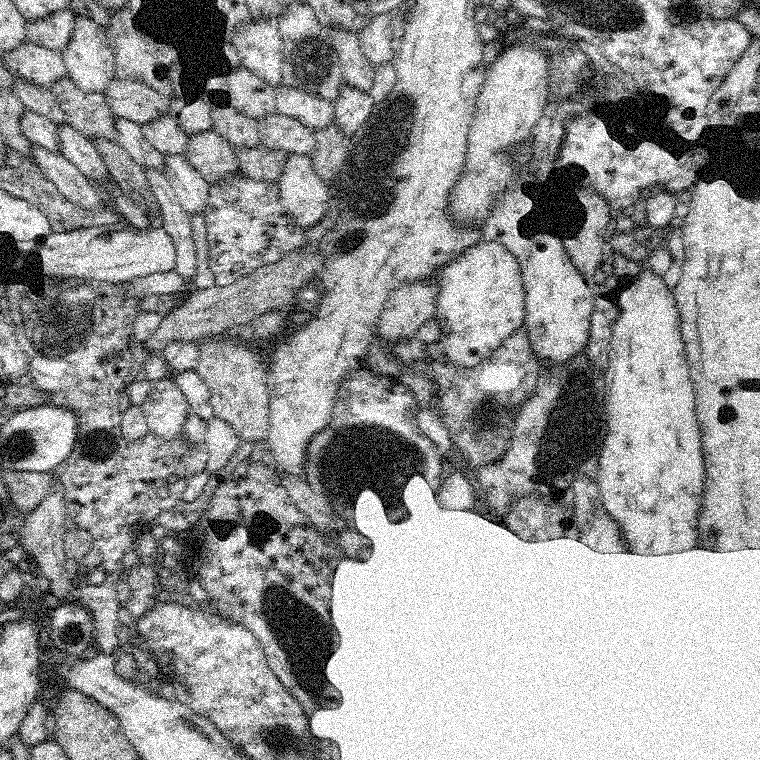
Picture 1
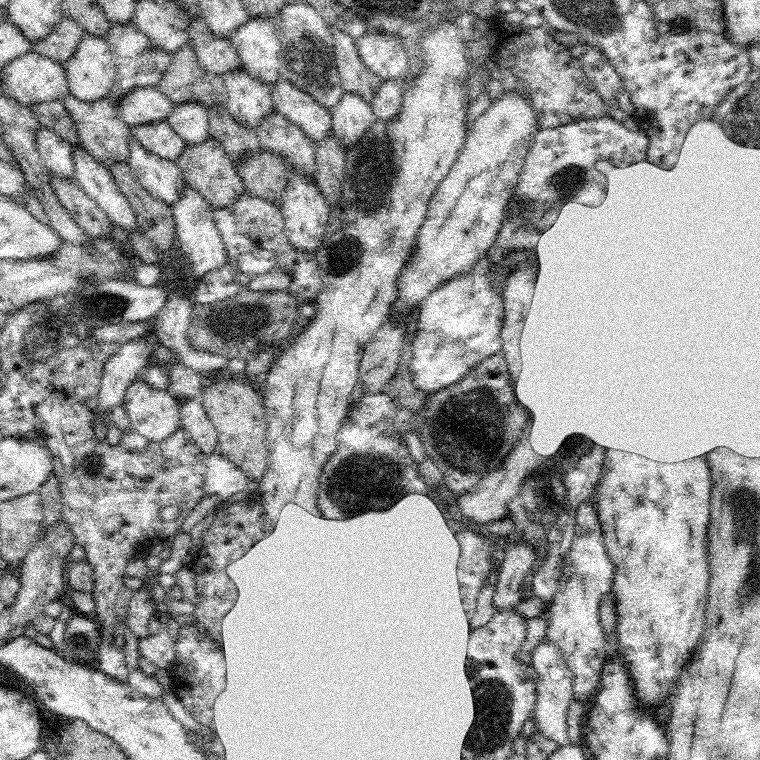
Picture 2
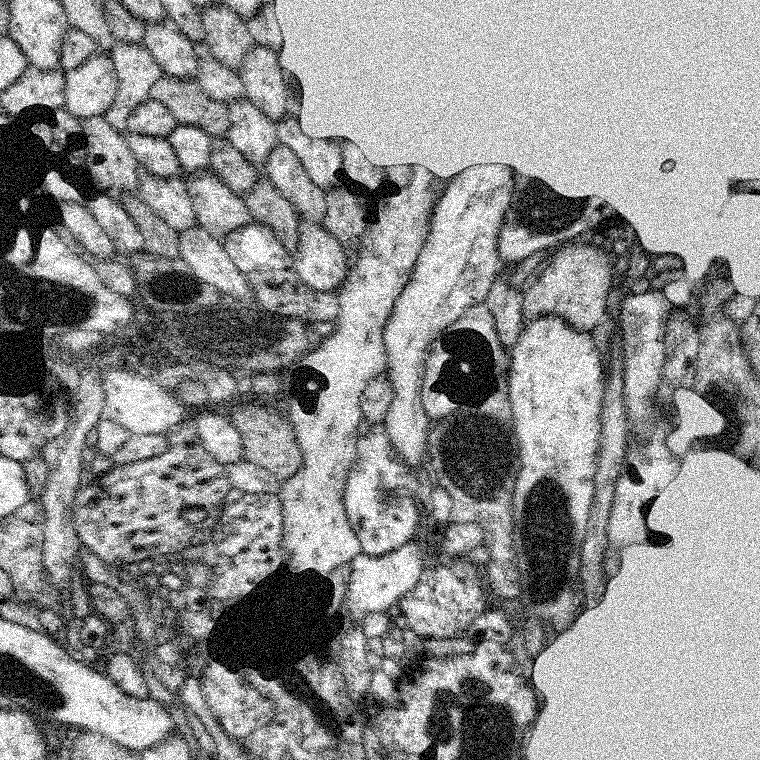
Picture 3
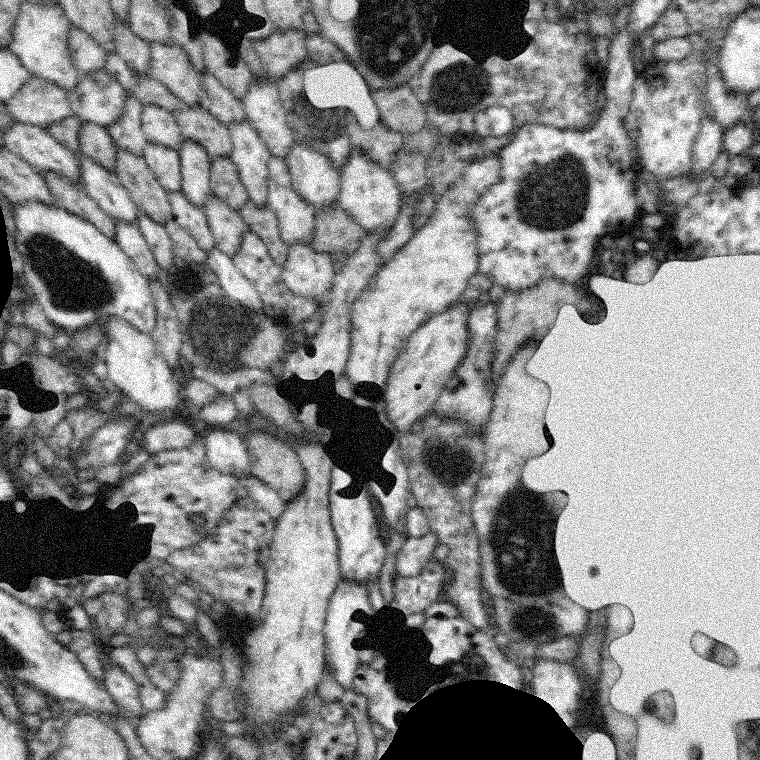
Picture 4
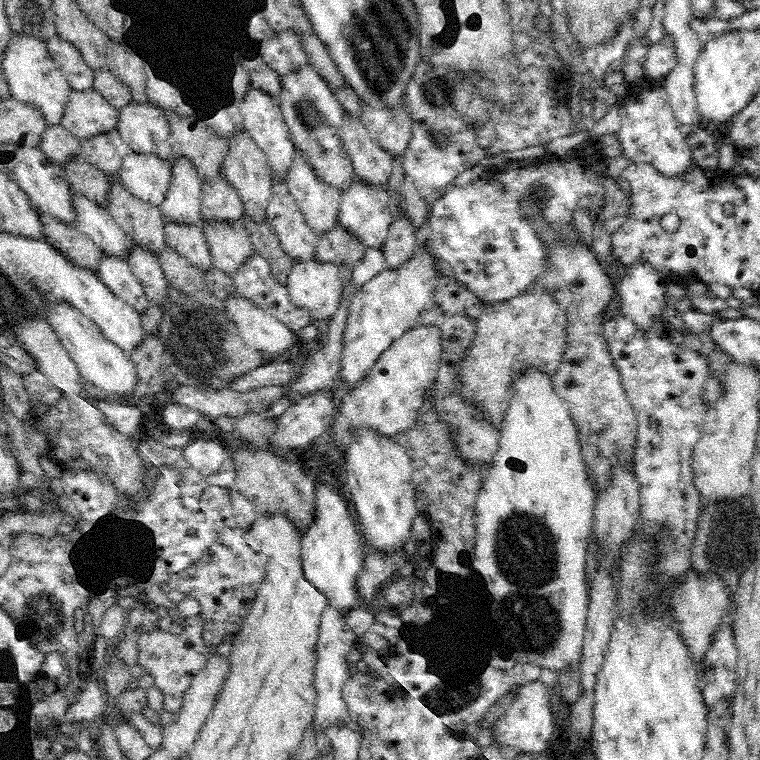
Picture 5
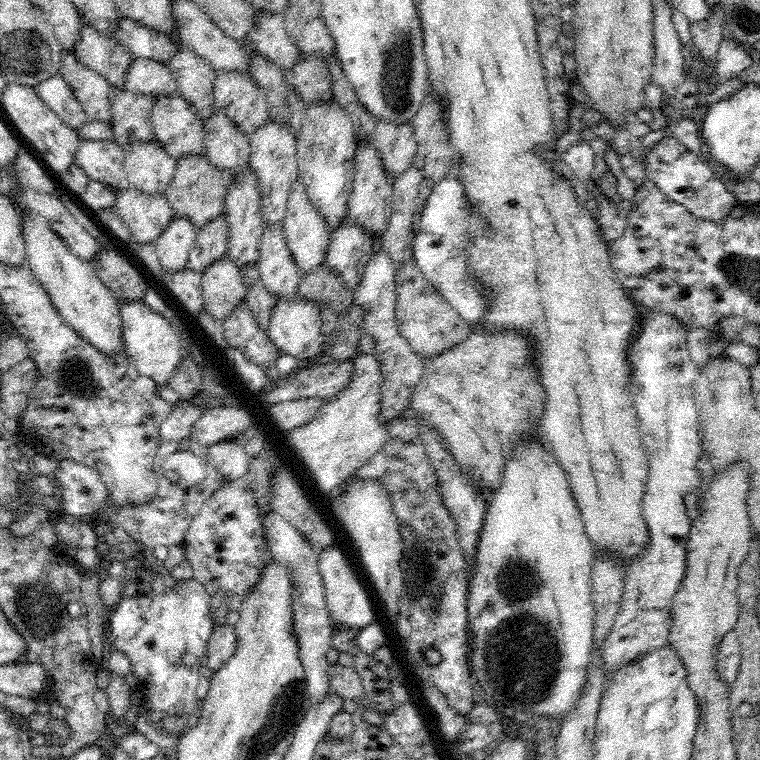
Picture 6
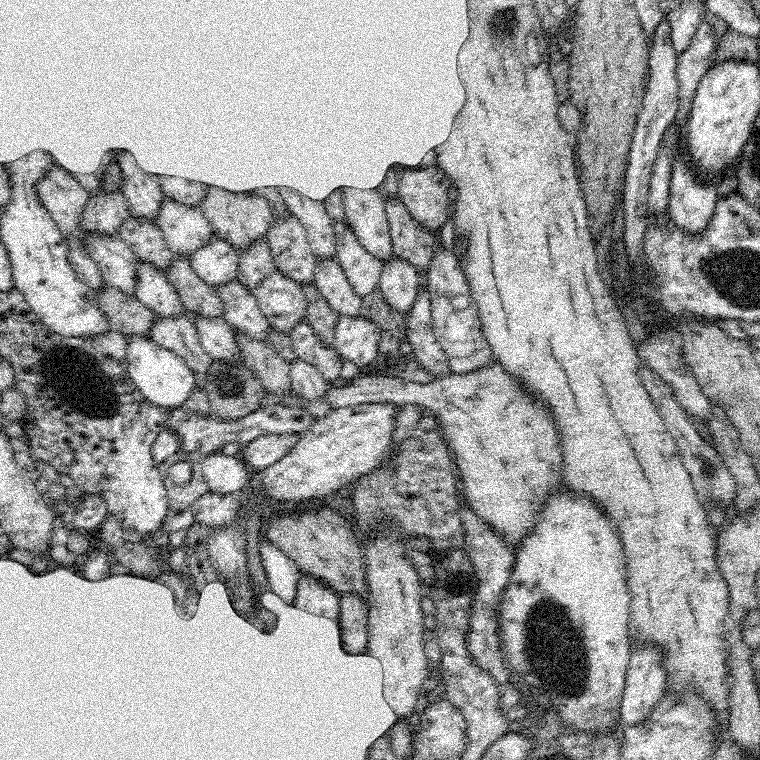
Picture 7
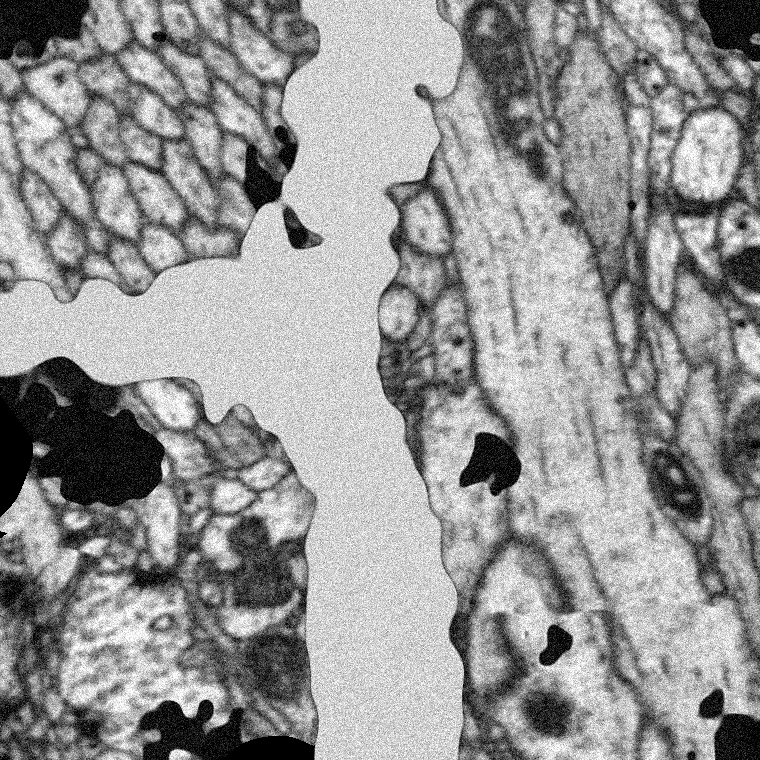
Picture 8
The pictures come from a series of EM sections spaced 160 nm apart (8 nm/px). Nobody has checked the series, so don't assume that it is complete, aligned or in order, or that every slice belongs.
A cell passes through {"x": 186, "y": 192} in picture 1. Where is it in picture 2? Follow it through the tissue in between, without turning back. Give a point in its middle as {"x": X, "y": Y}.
{"x": 198, "y": 235}

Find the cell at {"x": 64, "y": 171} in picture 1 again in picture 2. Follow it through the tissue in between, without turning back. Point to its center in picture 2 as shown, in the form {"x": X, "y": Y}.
{"x": 77, "y": 203}

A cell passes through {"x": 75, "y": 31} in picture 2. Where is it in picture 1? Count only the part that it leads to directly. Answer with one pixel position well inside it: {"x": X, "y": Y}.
{"x": 54, "y": 33}

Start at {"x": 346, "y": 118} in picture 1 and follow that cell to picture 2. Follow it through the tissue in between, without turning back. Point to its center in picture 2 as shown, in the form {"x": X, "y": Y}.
{"x": 351, "y": 119}

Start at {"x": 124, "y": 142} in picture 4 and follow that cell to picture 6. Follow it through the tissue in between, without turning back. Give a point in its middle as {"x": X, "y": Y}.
{"x": 97, "y": 197}

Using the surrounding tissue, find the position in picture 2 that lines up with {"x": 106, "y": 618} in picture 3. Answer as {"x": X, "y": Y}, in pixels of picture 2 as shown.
{"x": 98, "y": 616}

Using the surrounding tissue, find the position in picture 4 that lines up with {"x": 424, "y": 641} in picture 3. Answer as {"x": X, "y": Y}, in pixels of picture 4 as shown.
{"x": 415, "y": 622}

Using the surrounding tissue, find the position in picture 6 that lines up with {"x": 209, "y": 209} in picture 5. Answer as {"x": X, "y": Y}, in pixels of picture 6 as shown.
{"x": 203, "y": 227}

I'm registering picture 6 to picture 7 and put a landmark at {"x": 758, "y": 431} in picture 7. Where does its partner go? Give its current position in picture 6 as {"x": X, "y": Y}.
{"x": 733, "y": 469}

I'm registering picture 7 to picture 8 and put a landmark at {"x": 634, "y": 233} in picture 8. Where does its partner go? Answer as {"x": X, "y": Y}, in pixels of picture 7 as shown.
{"x": 633, "y": 238}

